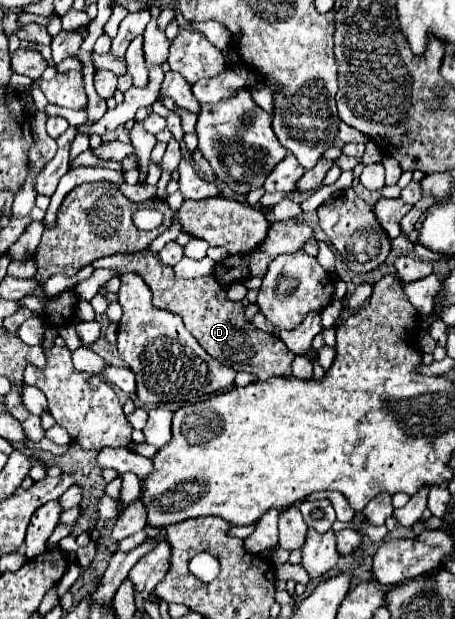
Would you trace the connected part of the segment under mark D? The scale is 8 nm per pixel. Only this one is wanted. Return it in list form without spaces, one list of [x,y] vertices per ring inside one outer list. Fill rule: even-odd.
[[[149,250],[137,254],[117,254],[101,258],[97,262],[97,268],[113,268],[117,276],[125,276],[129,272],[139,274],[153,292],[153,304],[161,310],[179,314],[185,322],[185,328],[197,338],[197,342],[205,348],[205,352],[217,358],[219,362],[227,364],[229,368],[237,372],[241,370],[255,374],[259,380],[267,380],[271,376],[291,376],[291,362],[295,354],[277,336],[253,328],[251,322],[243,318],[243,304],[231,302],[213,276],[193,280],[177,278],[173,268],[161,264],[157,252]]]

